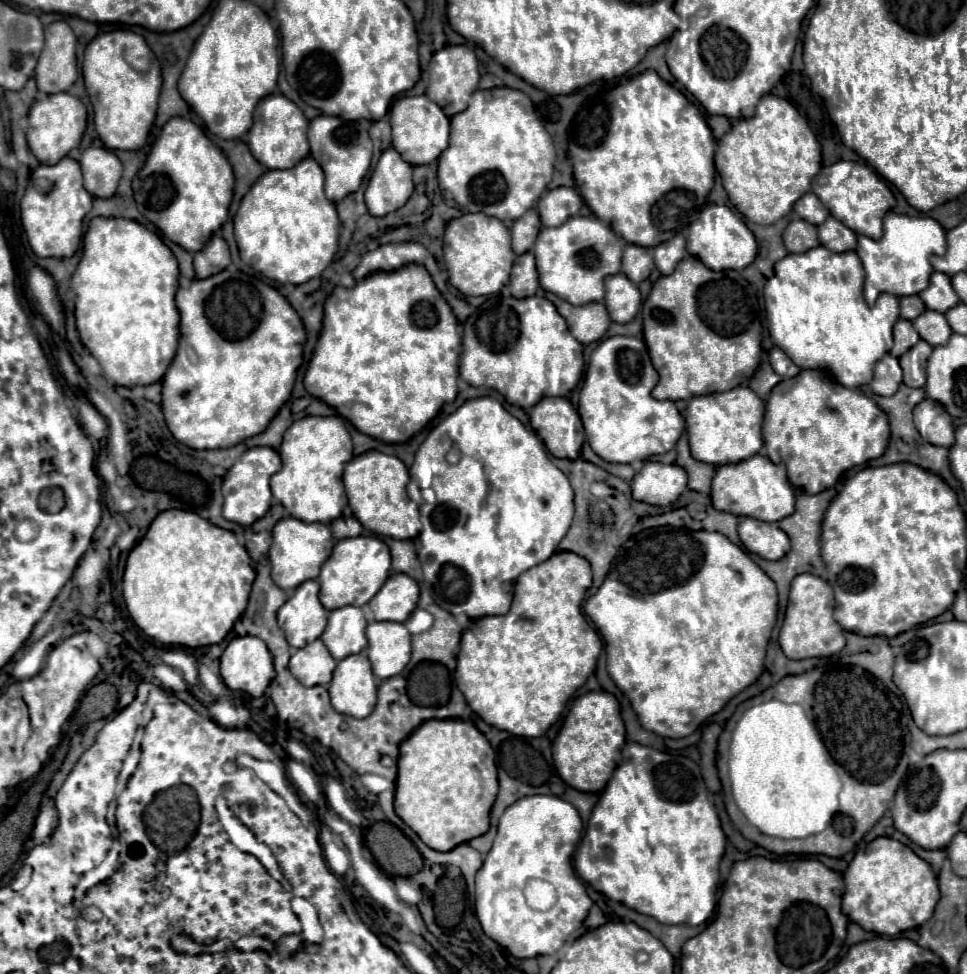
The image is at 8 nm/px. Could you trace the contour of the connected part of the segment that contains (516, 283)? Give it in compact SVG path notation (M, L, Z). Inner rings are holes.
M531 252L521 254L515 258L509 292L513 298L527 298L533 296L539 288L539 278L535 270L535 256Z

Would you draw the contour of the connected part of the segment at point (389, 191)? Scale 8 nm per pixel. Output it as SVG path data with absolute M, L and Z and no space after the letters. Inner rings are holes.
M387 148L367 184L365 204L371 216L387 216L399 210L413 194L413 166L403 162L397 150Z

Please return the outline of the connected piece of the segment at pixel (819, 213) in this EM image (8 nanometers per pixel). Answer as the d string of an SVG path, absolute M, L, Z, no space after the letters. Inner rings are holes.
M807 192L803 198L799 198L799 202L795 202L795 212L799 218L815 226L825 222L825 218L829 216L829 210L821 204L821 200L813 192Z

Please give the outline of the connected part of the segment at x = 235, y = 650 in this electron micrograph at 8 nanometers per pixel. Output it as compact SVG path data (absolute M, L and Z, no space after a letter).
M257 636L233 638L221 656L221 676L231 690L247 692L253 698L263 696L275 678L273 656L267 644Z

